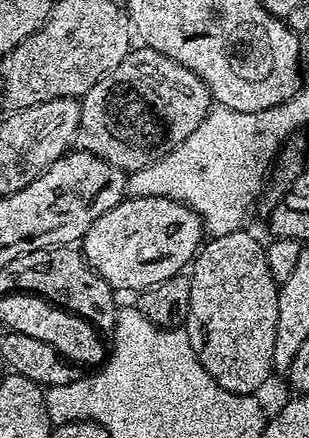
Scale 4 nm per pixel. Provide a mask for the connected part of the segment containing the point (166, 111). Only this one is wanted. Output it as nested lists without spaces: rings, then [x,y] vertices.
[[[142,45],[140,49],[130,49],[123,64],[103,76],[103,80],[96,82],[80,99],[81,119],[75,139],[80,149],[91,152],[107,160],[107,164],[126,172],[147,168],[179,148],[179,144],[183,144],[183,140],[187,140],[187,136],[191,136],[191,132],[195,132],[199,124],[203,124],[211,109],[209,89],[199,76],[195,76],[195,72],[155,52],[150,46]]]

